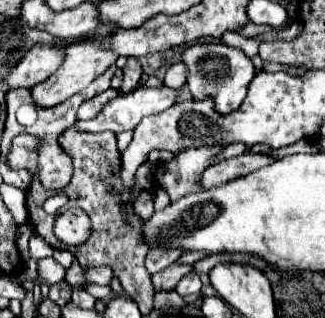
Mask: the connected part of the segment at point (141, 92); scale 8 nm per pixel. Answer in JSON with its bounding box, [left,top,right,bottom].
[76,87,178,133]

